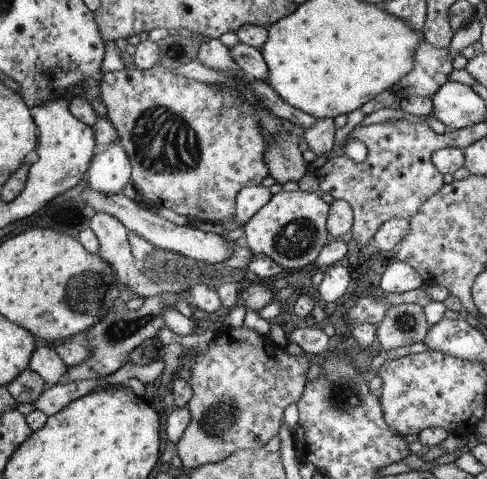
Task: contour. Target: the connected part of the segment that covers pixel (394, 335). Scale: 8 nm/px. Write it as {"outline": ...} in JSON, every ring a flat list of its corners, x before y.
{"outline":[[401,303,392,305,384,315,383,321,376,326,376,338,383,350,408,348,415,342,423,342,429,329,424,309,417,303]]}

